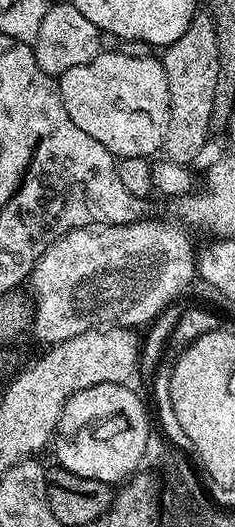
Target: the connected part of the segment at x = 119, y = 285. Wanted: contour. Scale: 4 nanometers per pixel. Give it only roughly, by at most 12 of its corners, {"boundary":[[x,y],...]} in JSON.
{"boundary":[[167,222],[82,226],[29,277],[43,344],[140,328],[197,278]]}

